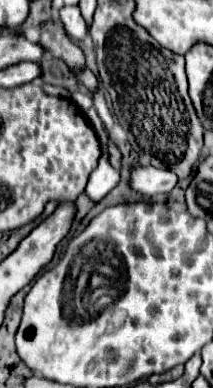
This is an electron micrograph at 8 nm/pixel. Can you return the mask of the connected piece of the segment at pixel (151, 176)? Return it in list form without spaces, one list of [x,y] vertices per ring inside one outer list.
[[[138,167],[130,175],[130,185],[134,191],[142,195],[158,195],[158,193],[170,193],[178,183],[178,177],[168,169],[156,169],[156,167]]]

